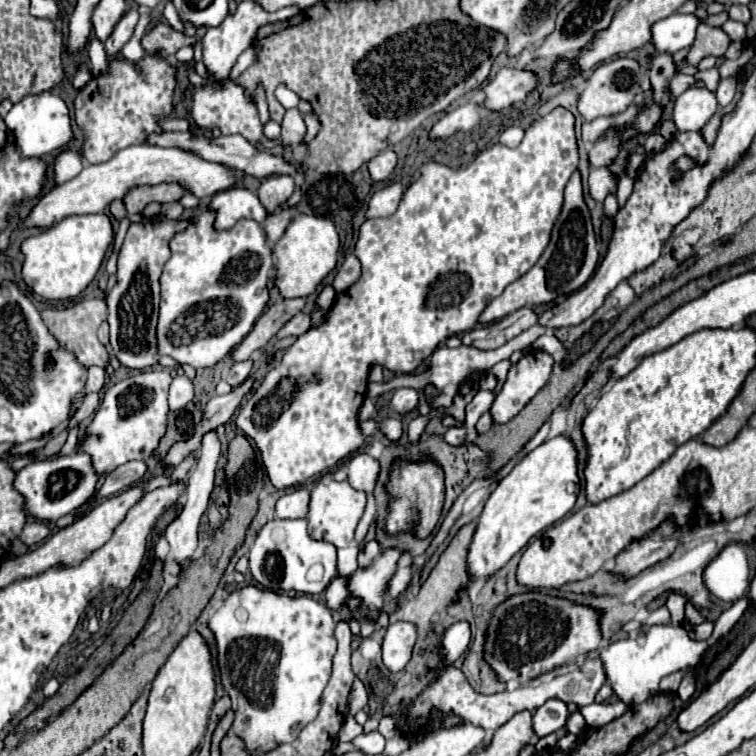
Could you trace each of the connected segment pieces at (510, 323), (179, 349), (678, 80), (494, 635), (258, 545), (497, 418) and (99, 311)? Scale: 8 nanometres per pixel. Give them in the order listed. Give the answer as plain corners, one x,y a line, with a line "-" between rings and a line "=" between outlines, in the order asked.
526,306
526,308
520,308
514,314
502,318
490,326
474,328
474,330
462,334
462,344
472,344
472,346
484,348
484,350
500,348
508,340
516,338
518,334
522,334
524,330
534,326
536,320
538,320
536,312
=
204,208
190,218
186,230
174,234
170,240
172,256
160,276
162,302
158,318
158,354
168,354
178,364
190,364
194,368
208,368
224,360
250,334
270,298
266,284
274,268
274,254
266,244
262,224
242,218
234,228
216,232
214,220
216,212
=
682,72
674,74
674,78
670,82
670,102
674,102
678,98
678,94
682,94
690,86
694,86
694,82
696,82
694,76
688,76
688,74
682,74
=
526,592
520,596
508,598
494,610
494,616
488,626
484,650
486,650
488,664
494,668
494,672
498,674
498,678
502,682
514,680
514,682
526,684
544,672
556,670
556,668
564,666
566,662
576,660
580,654
598,650
600,644
602,644
602,638
600,638
600,628
598,628
598,614
594,610
572,604
562,598
552,598
552,596
540,594
540,592
=
270,520
254,540
250,548
250,572
256,582
268,590
288,592
296,590
302,594
320,594
336,572
336,548
330,542
314,540
306,532
308,522
298,520
=
530,350
516,364
510,366
502,390
490,406
494,422
510,422
546,384
552,374
554,358
544,350
=
82,300
72,308
64,308
64,310
44,310
42,312
42,320
46,322
48,330
54,334
54,338
58,338
58,342
72,350
78,356
78,362
88,366
106,366
108,364
108,350
100,344
96,332
98,326
106,320
106,302
104,300

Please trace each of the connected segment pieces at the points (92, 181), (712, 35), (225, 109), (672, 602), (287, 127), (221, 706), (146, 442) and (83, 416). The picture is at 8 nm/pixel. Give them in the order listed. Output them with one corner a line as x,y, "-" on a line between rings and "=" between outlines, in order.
134,144
120,152
116,152
108,162
86,166
74,180
54,186
44,196
38,198
36,206
22,220
20,228
50,228
50,224
58,224
66,216
74,214
98,214
114,200
124,198
130,188
136,186
154,186
162,182
176,182
186,192
194,194
200,200
214,196
216,192
232,188
240,180
238,172
226,164
202,160
196,152
188,152
182,148
162,148
152,144
=
700,22
696,40
686,54
686,60
692,66
698,66
698,62
706,56
716,56
716,58
722,56
728,46
730,46
730,38
726,36
726,32
722,32
722,28
712,28
706,22
=
240,2
236,8
236,14
228,14
226,20
216,26
208,28
208,32
202,38
202,62
208,70
208,78
204,78
202,86
188,86
184,90
184,98
192,102
188,108
190,118
194,124
202,130
212,130
220,128
222,134
240,134
244,136
250,144
256,144
262,138
262,122
258,118
258,108
252,98
252,94
246,92
240,84
230,78
230,70
236,66
238,56
254,44
254,36
260,26
284,21
297,14
297,6
288,6
276,12
266,12
254,2
=
672,592
668,596
668,602
666,602
666,608
670,610
670,616
672,616
672,624
678,624
682,626
684,624
684,618
686,618
686,598
682,594
676,594
=
298,108
286,111
281,123
280,139
283,145
297,145
306,134
306,125
=
222,696
220,700
214,702
212,714
210,714
210,726
216,726
218,720
226,714
226,710
230,710
230,698
228,698
228,696
=
146,370
116,382
104,392
100,408
96,410
92,422
86,426
88,436
82,444
78,444
78,450
86,452
92,458
94,472
98,472
98,478
110,474
112,470
130,460
148,460
154,454
168,426
170,382
170,372
=
88,394
86,398
84,398
84,402
82,402
82,406
76,410
76,414
72,416
72,420
70,420
70,424
68,424
68,428
74,428
74,426
78,426
78,424
82,424
84,420
88,420
92,414
94,414
94,410
96,410
96,406
98,406
98,402
100,402
100,398
98,398
98,394

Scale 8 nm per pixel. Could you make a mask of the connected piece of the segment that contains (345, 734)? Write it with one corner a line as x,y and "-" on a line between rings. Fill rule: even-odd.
346,716
342,728
340,728
340,734
338,734
338,740
340,742
350,742
354,736
362,734
362,726
356,724
356,720
352,716

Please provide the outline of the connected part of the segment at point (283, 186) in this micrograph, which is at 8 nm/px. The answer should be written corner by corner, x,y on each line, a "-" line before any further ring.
270,176
260,186
258,198
262,200
262,206
268,210
268,214
274,214
282,208
282,204
286,204
294,188
296,188
294,176

